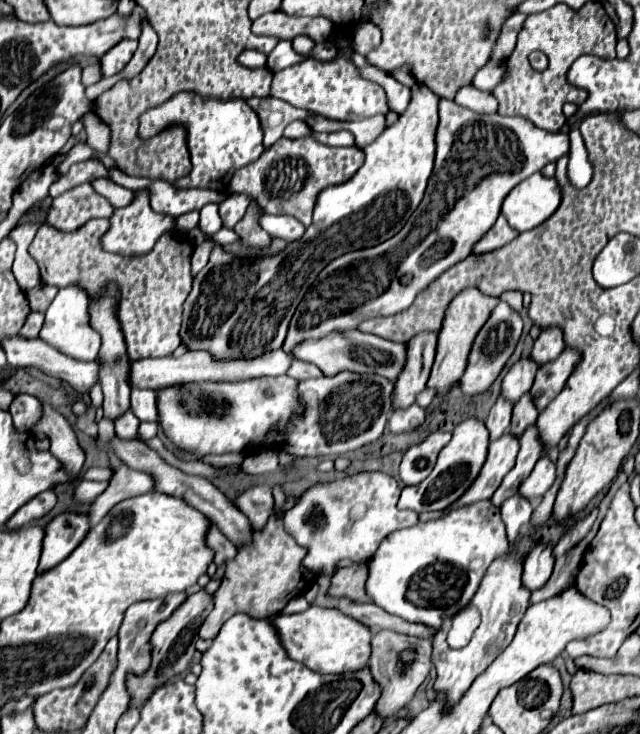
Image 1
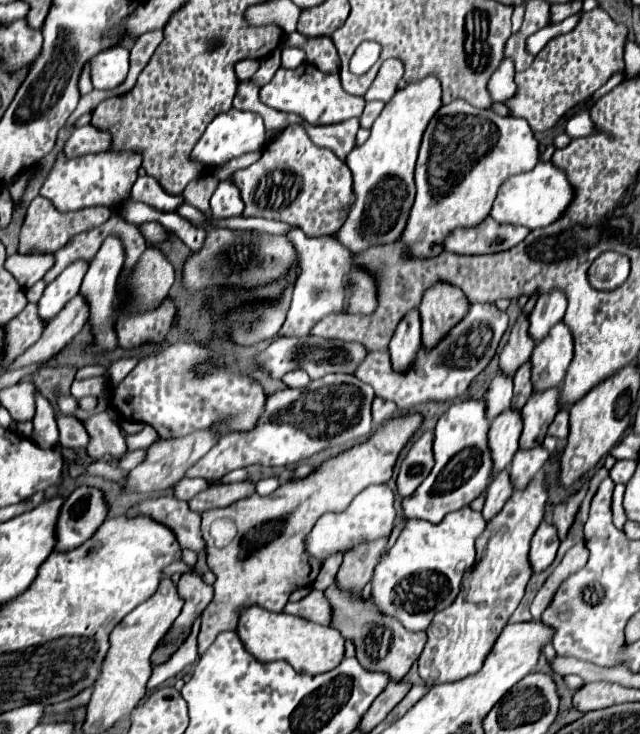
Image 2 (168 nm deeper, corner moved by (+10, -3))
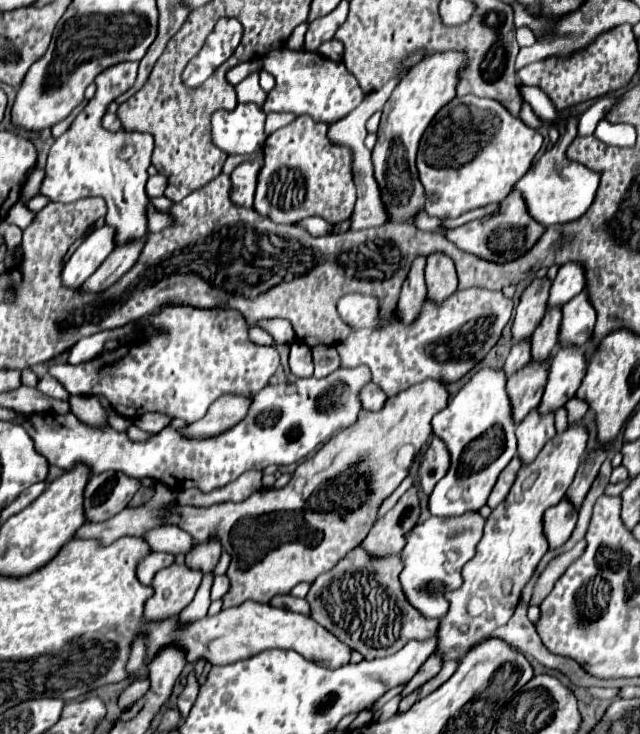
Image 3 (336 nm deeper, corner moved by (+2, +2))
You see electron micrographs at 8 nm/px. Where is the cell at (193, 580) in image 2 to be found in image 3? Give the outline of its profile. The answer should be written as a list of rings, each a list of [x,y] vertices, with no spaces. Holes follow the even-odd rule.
[[[208,538],[206,542],[200,542],[200,544],[192,546],[192,550],[186,554],[186,566],[198,568],[204,574],[212,572],[214,566],[218,564],[220,552],[222,552],[220,542],[216,538]]]

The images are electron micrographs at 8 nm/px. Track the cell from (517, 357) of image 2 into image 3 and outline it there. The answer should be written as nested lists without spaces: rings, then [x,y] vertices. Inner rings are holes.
[[[534,278],[528,288],[520,296],[520,304],[516,308],[514,324],[512,324],[512,336],[514,340],[530,338],[536,330],[538,322],[542,320],[542,314],[548,310],[548,292],[550,292],[552,280],[548,278]]]

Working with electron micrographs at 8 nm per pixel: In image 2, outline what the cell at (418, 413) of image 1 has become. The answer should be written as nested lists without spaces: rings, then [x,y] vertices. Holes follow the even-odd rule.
[[[374,399],[372,403],[372,419],[374,425],[382,425],[386,421],[390,421],[394,415],[398,413],[398,407],[392,401],[384,401],[384,399]]]

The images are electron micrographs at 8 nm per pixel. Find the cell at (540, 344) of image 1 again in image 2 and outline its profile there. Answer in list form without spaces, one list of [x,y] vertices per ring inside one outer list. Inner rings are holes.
[[[552,291],[550,295],[542,295],[542,299],[536,301],[536,307],[530,315],[530,337],[540,343],[548,337],[550,329],[562,321],[562,315],[566,311],[566,295],[562,291]]]

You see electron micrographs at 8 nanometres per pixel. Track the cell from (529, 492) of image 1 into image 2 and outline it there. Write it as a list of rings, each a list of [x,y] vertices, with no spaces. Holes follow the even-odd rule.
[[[538,445],[534,449],[528,451],[518,451],[512,459],[512,467],[510,467],[510,481],[516,489],[524,489],[526,483],[530,483],[534,479],[534,475],[542,469],[542,465],[546,463],[546,459],[550,457],[550,453]]]

